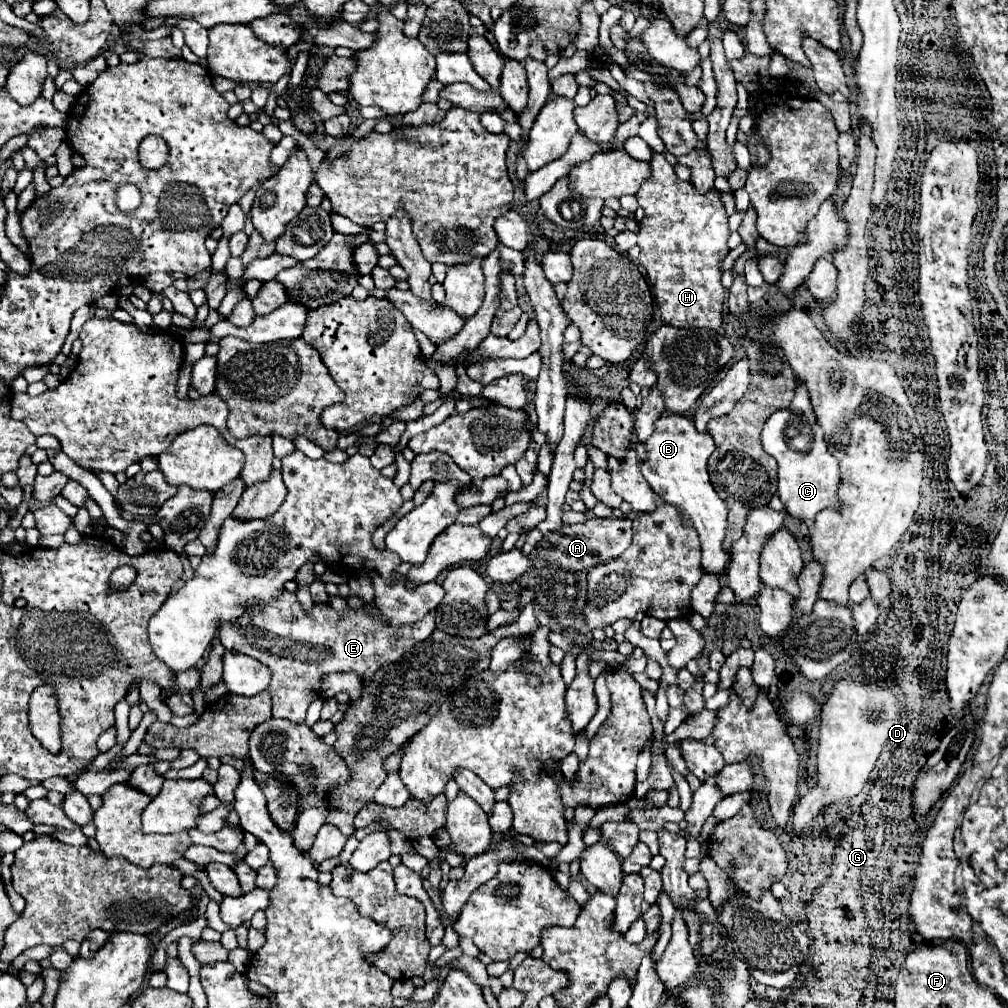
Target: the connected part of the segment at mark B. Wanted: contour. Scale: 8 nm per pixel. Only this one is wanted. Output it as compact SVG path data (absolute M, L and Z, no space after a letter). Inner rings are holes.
M662 415L654 423L654 433L648 437L646 449L648 459L642 465L642 475L654 489L654 493L660 495L662 501L680 509L680 513L696 529L702 545L702 571L712 575L726 573L730 565L730 553L722 543L726 537L728 509L726 503L714 491L706 471L706 461L714 451L712 437L708 433L698 433L694 421L690 421L688 417Z

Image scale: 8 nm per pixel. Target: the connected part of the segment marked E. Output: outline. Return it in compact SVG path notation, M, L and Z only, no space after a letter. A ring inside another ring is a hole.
M284 591L276 601L268 603L268 605L256 605L242 619L248 619L248 627L242 629L242 625L238 627L238 623L234 623L234 625L226 625L220 631L222 645L228 651L246 653L246 655L250 655L254 659L256 659L256 645L258 645L258 649L262 651L260 661L264 665L268 665L270 671L272 671L272 681L268 685L268 691L272 695L272 715L288 719L288 721L298 723L298 725L304 723L308 705L318 697L318 693L320 693L320 679L322 679L324 673L356 671L362 681L370 681L374 677L374 673L378 671L378 667L400 659L406 649L410 649L418 641L424 641L426 637L430 637L432 631L436 629L434 613L428 613L428 617L424 617L418 623L400 625L400 627L386 625L376 613L366 611L366 609L350 609L350 613L346 617L338 619L338 613L330 605L314 605L312 613L306 615L302 611L296 595L288 593L288 591Z

